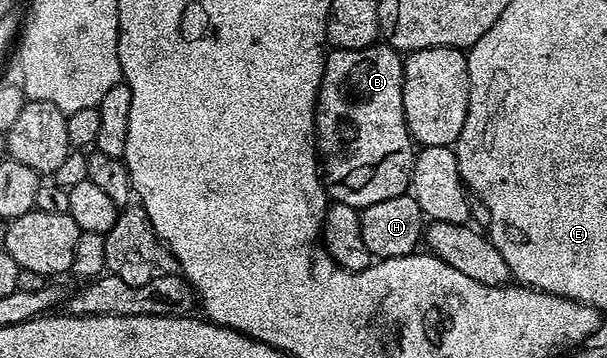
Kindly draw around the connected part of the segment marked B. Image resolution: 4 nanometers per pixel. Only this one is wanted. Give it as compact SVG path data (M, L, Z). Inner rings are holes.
M374 44L367 48L354 50L330 49L325 56L325 67L317 93L317 153L320 155L319 166L323 171L325 189L333 202L342 202L348 206L364 208L371 204L379 204L379 200L391 200L395 196L406 193L410 189L413 177L413 159L415 157L415 143L409 136L409 129L405 123L403 112L403 80L405 68L403 58L398 51L388 44Z

